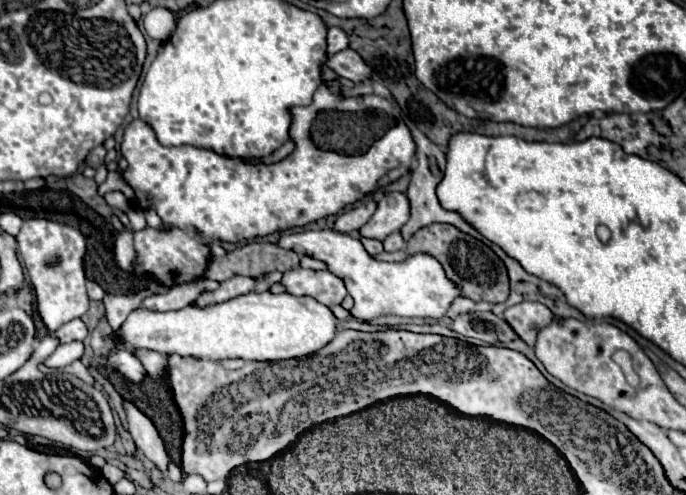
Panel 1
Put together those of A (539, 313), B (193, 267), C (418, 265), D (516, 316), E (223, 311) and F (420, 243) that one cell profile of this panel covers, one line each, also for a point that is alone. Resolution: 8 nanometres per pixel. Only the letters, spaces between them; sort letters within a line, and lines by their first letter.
A D
B
C
E
F

